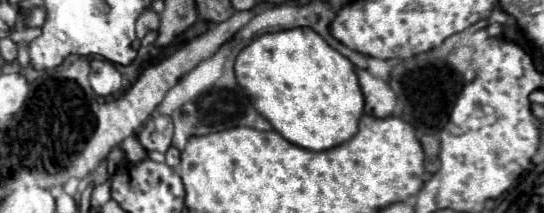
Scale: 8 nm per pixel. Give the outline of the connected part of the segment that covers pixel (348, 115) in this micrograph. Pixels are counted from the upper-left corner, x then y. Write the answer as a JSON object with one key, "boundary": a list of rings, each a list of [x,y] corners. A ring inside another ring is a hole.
{"boundary":[[[311,28],[279,30],[257,36],[255,40],[251,40],[251,44],[247,44],[239,52],[235,60],[235,76],[239,86],[249,94],[255,110],[271,122],[271,130],[277,130],[285,140],[289,140],[295,146],[321,152],[347,142],[357,132],[357,124],[359,118],[363,116],[365,106],[357,70],[343,54],[331,48]]]}

